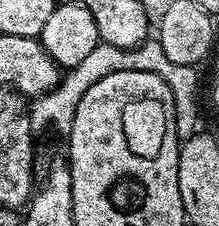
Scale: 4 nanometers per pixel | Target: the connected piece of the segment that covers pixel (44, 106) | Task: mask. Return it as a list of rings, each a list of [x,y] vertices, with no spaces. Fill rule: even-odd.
[[[148,39],[141,45],[136,45],[129,49],[122,49],[119,45],[100,44],[93,47],[93,51],[89,51],[89,55],[85,59],[81,59],[81,63],[77,63],[77,67],[66,70],[62,74],[61,80],[55,88],[50,89],[47,93],[42,93],[39,97],[34,98],[30,102],[31,110],[31,132],[36,135],[42,135],[43,132],[51,127],[59,127],[55,121],[51,121],[51,109],[72,109],[77,111],[77,103],[81,99],[81,95],[85,95],[85,91],[89,91],[89,87],[93,87],[93,83],[97,83],[101,79],[105,79],[105,75],[113,75],[117,71],[145,71],[157,75],[161,79],[165,79],[165,83],[169,87],[169,91],[175,97],[175,130],[181,139],[186,139],[197,132],[199,125],[199,77],[196,66],[182,65],[181,63],[172,63],[165,56],[165,51],[161,47],[161,43],[157,39]]]

